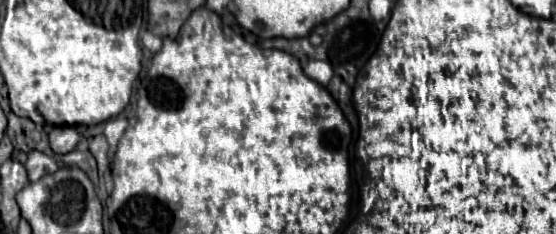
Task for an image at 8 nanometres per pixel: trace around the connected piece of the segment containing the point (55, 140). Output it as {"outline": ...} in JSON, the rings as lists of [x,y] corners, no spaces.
{"outline":[[[75,126],[54,127],[50,131],[50,145],[52,145],[54,153],[70,153],[70,151],[74,151],[78,141],[80,141],[80,134]]]}

